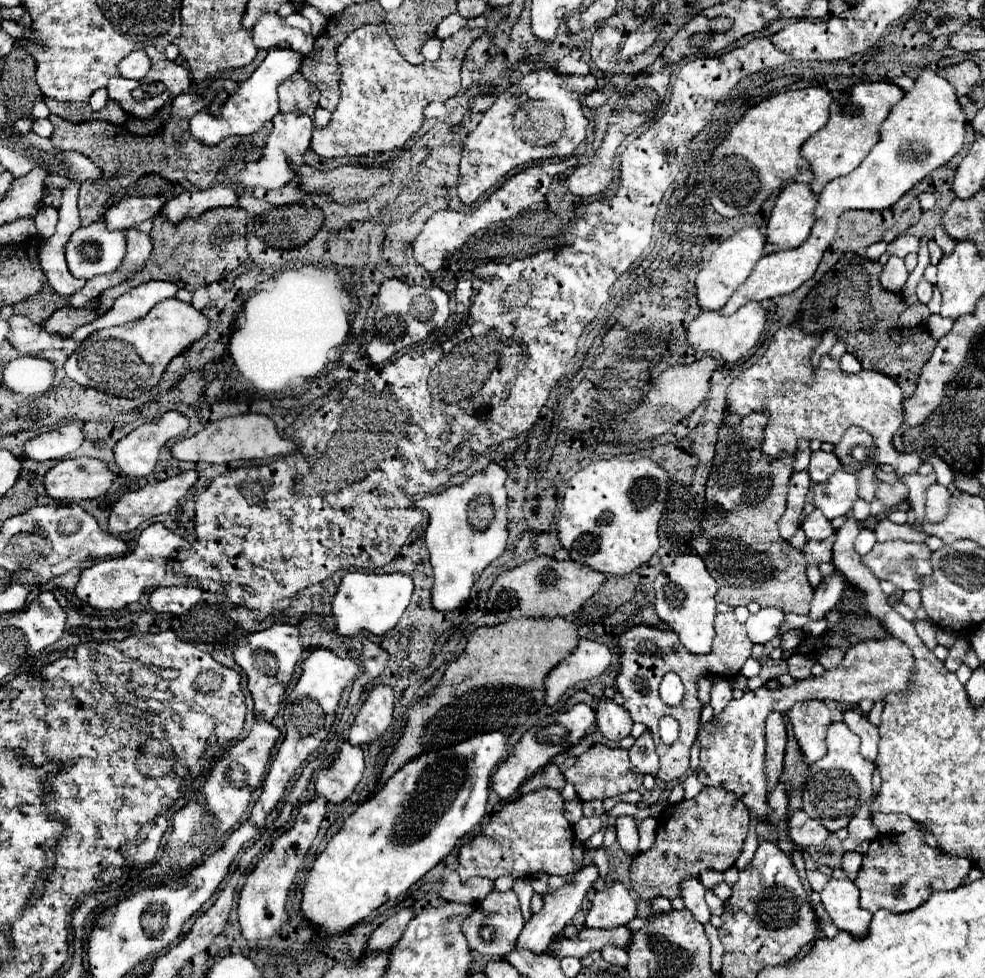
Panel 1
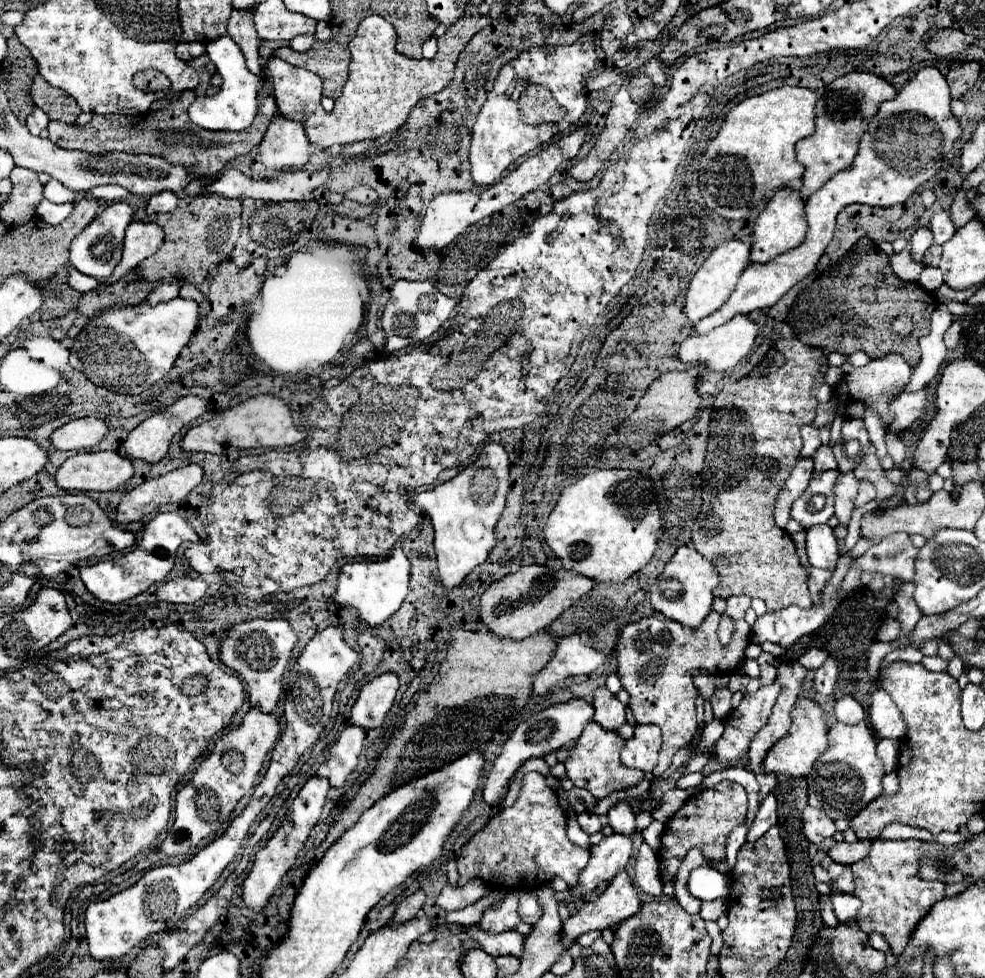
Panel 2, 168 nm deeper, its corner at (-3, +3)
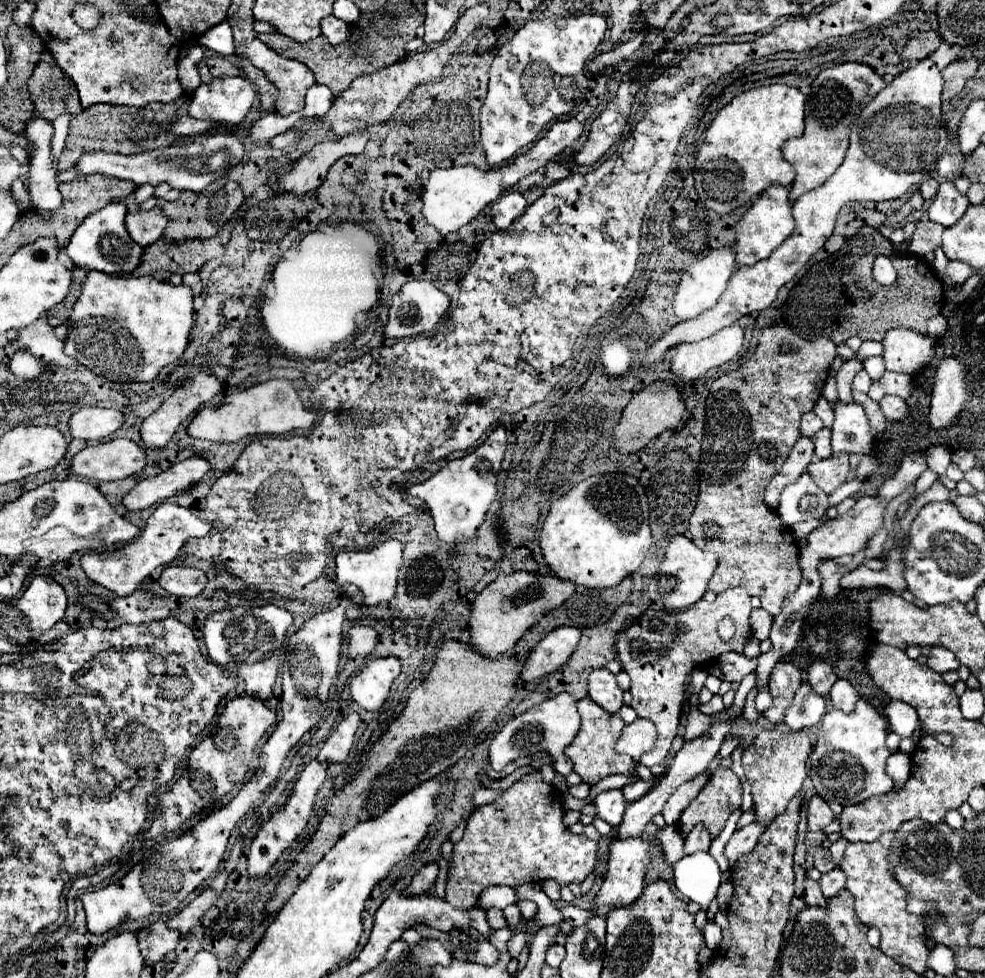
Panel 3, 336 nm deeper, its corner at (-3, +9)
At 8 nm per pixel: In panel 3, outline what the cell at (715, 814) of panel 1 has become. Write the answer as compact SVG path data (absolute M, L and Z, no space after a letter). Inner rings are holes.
M717 769L701 793L683 811L679 821L679 831L687 835L693 825L703 823L711 837L723 831L723 825L733 809L741 807L741 781L733 769Z

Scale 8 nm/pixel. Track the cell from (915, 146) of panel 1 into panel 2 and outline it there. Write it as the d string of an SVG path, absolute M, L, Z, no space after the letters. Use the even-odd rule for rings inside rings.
M935 67L919 69L917 75L907 81L903 91L895 95L895 99L885 101L879 107L879 113L869 123L867 133L861 137L859 153L851 167L833 175L829 183L825 183L807 199L807 239L799 247L771 259L769 263L749 265L739 277L739 283L727 303L709 317L701 319L695 325L695 331L707 333L713 327L733 319L737 313L751 313L755 309L775 305L793 285L803 281L815 269L817 261L825 253L825 247L833 239L835 217L843 207L851 203L863 203L871 207L891 207L905 203L919 185L929 181L941 169L945 155L955 147L961 135L961 125L951 113L951 91L945 77Z

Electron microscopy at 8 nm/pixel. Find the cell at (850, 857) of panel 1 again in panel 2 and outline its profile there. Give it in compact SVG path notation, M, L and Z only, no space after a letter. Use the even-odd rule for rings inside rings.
M845 865L845 871L841 873L841 877L833 883L835 889L843 891L843 893L851 893L855 889L855 883L853 883L853 871L851 871L851 865Z

